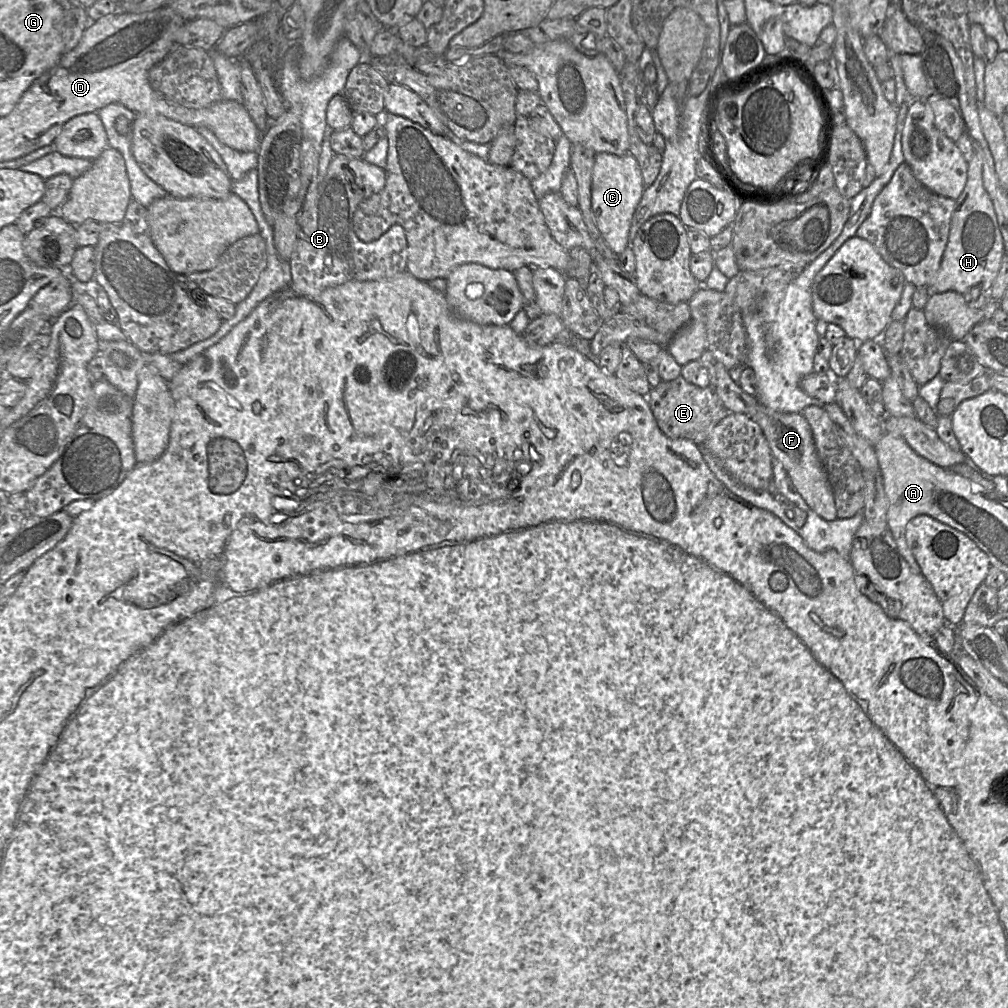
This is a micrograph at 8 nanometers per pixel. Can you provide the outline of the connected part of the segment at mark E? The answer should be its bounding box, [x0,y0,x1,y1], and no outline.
[646,375,729,446]

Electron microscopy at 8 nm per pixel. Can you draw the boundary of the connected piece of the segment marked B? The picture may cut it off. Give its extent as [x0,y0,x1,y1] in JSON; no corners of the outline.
[290,154,407,290]

